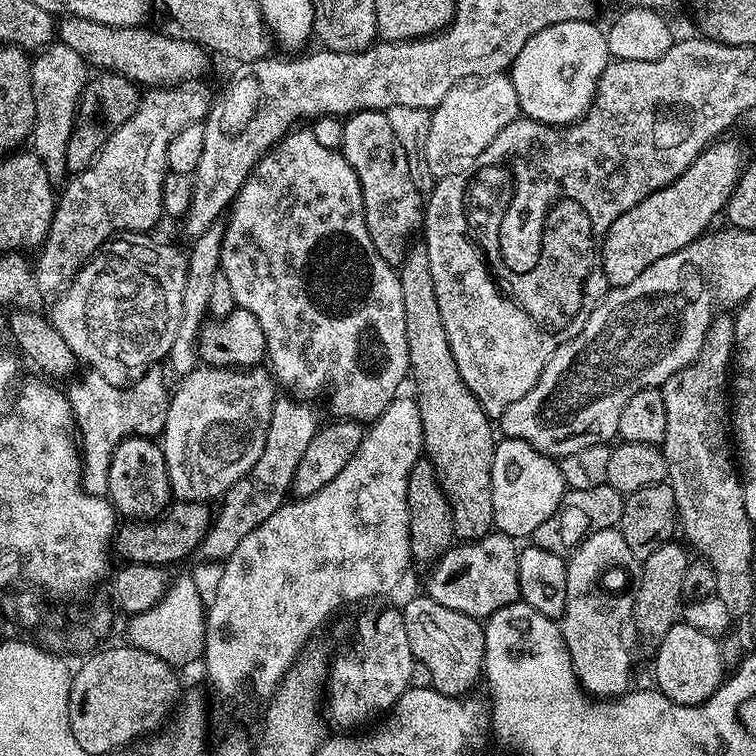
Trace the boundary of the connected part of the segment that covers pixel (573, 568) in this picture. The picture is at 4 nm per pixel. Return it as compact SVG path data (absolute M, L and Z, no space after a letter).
M614 527L587 536L570 553L566 563L566 610L558 623L574 674L581 688L593 698L622 696L629 691L628 675L632 672L632 660L624 645L624 627L629 627L632 618L632 596L604 592L600 575L604 568L635 569L638 558L626 546L619 527Z

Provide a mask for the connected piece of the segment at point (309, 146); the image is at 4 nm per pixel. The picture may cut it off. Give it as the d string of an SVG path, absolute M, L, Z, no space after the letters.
M300 126L283 136L252 168L252 173L246 178L226 216L220 270L226 282L230 282L230 291L236 299L236 307L250 310L250 314L258 318L258 326L262 326L262 334L266 338L266 360L270 371L281 385L284 383L292 391L289 393L300 398L325 396L333 417L361 422L378 419L386 410L386 406L390 406L390 402L396 399L401 391L400 383L407 381L410 376L406 346L406 310L402 310L402 284L397 269L388 264L386 258L382 258L382 254L374 250L374 242L370 242L361 186L358 176L354 174L354 166L346 162L343 151L320 145L314 139L311 127Z

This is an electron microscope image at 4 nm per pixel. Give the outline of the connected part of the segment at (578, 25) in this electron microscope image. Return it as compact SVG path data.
M567 20L538 30L522 46L510 69L521 113L529 120L553 126L567 126L581 120L588 113L598 78L609 59L605 29L592 20Z

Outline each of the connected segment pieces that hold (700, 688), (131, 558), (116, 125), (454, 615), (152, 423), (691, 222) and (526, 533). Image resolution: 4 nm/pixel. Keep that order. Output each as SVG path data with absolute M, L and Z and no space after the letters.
M683 622L673 624L670 630L666 630L666 634L655 648L655 687L675 704L700 704L713 696L725 679L726 669L719 657L717 637L707 636L690 624Z
M180 502L155 520L121 523L114 537L114 544L118 552L125 556L125 561L133 564L169 566L168 564L186 559L191 552L195 553L199 549L212 524L213 515L213 509L207 503Z
M104 70L89 79L84 93L80 95L76 121L72 126L70 142L66 146L66 166L69 173L81 172L92 164L106 141L138 110L141 95L136 81L121 76L119 72Z
M420 594L402 605L406 638L410 638L410 650L415 663L428 671L431 687L442 694L463 697L472 688L472 683L481 679L484 671L484 634L481 621L473 616L450 610L434 602L426 594Z
M156 366L149 368L142 374L142 378L133 380L126 388L114 386L103 380L97 372L88 370L85 371L84 380L76 380L66 388L74 428L78 433L78 451L82 461L80 483L90 494L107 497L110 458L123 440L131 436L156 438L163 433L170 384L168 388L160 370Z
M728 138L713 140L677 180L642 198L638 206L630 206L630 210L626 210L622 218L612 223L602 246L602 270L606 274L609 289L627 286L628 283L634 282L634 278L638 278L638 274L642 274L642 270L646 270L646 266L654 266L658 258L666 258L666 254L674 254L688 244L693 244L699 236L709 231L708 223L719 212L721 215L725 211L730 194L740 177L740 171L744 169L746 155L744 156L744 148L738 141L724 139Z
M504 438L497 443L492 459L492 497L494 498L492 523L499 531L513 538L531 537L532 532L538 530L538 526L542 526L542 522L546 522L546 518L550 518L554 510L558 510L558 502L565 491L559 463L553 457L534 450L534 446L521 440Z

